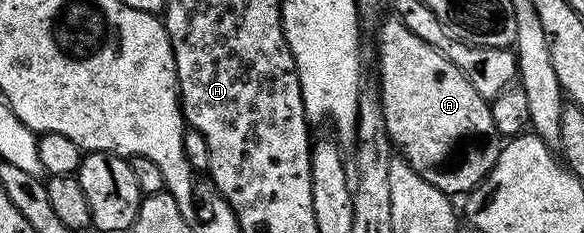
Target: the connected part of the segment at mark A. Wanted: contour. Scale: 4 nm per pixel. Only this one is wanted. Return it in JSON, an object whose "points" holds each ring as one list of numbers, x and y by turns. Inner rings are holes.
{"points":[[389,18,378,28,378,88,376,95,382,105,382,117,391,145,400,151,401,159,410,163,412,170,432,182,436,190,446,193,451,198,469,194,484,177,496,166,498,152,503,141,492,122,490,101,476,94,476,86,440,50,428,46,424,38,416,38,404,22]]}

